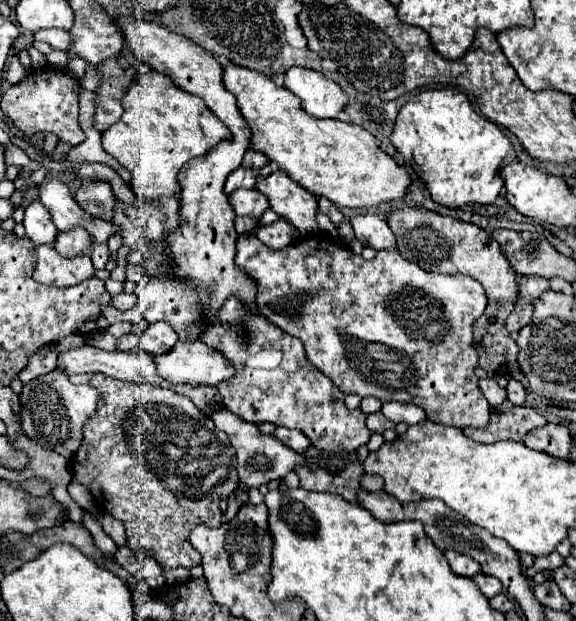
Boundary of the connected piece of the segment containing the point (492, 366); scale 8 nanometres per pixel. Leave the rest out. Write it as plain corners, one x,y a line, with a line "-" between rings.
413,206
391,212
387,216
387,224
397,238
399,254
407,260
417,262
421,268
439,274
469,274
485,288
489,302
483,316
477,318
477,322
473,324
473,348
479,354
479,366
483,370
511,378
511,374
519,370
519,364
515,340
505,330
505,318
513,312
517,300
517,280
515,270
509,266
509,260
503,256
497,242
475,224
459,222
455,218

